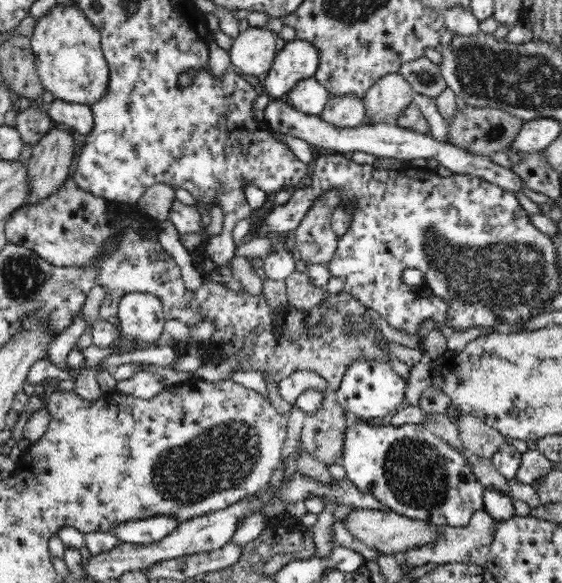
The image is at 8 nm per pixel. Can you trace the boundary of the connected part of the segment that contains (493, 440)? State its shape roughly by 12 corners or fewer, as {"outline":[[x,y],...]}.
{"outline":[[474,414],[455,423],[467,454],[491,459],[504,435]]}

